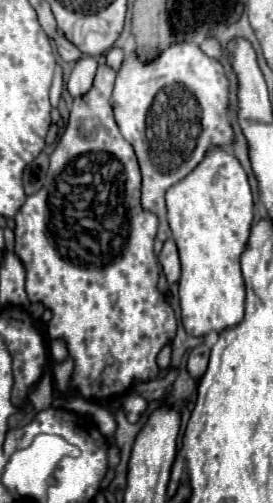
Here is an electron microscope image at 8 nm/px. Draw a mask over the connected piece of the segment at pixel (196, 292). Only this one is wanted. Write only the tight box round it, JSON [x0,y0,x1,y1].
[167,147,253,337]

